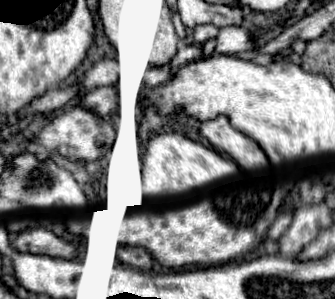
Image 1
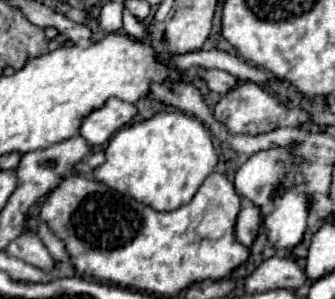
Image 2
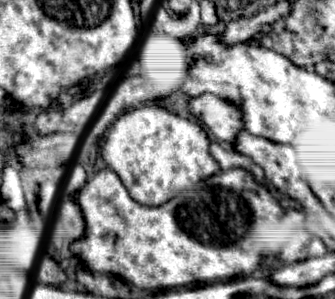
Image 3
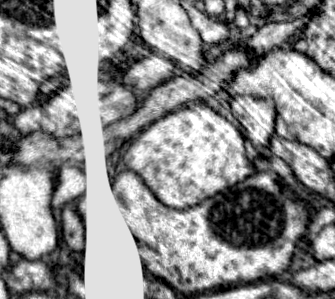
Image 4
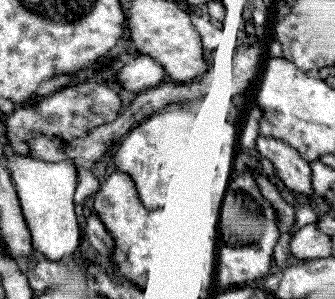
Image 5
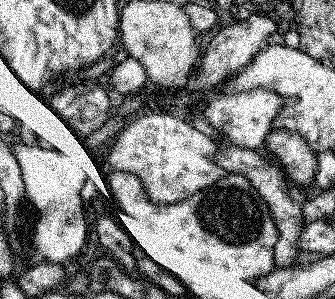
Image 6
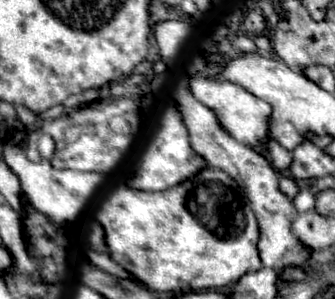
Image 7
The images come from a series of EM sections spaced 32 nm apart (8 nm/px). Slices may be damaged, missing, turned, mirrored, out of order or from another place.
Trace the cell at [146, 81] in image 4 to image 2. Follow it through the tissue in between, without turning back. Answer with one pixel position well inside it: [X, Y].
[220, 82]

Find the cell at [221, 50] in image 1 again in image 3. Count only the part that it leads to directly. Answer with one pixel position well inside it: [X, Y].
[210, 16]

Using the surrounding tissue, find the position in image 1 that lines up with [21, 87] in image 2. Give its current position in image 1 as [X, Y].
[333, 112]

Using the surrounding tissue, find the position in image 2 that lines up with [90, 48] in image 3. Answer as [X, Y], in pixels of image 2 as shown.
[265, 42]

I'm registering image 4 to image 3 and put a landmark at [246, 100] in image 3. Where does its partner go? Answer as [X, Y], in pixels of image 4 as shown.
[272, 104]

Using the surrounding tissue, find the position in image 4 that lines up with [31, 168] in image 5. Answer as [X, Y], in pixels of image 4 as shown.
[14, 170]

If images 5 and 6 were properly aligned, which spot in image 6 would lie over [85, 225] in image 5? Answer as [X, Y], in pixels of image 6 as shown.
[92, 222]

